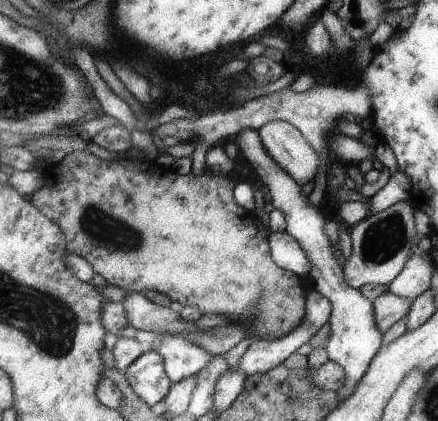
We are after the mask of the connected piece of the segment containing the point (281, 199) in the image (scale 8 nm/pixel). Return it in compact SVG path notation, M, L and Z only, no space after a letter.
M246 128L246 130L240 132L237 138L241 154L256 171L259 180L269 189L272 199L270 207L280 210L285 215L287 220L286 231L302 244L302 248L310 256L310 262L312 262L310 283L315 290L318 290L319 294L326 296L332 302L333 312L329 320L331 331L324 349L327 351L329 359L345 369L346 384L338 390L340 404L342 404L346 398L350 398L354 394L358 384L362 382L362 378L370 370L372 360L378 356L378 352L384 345L383 336L385 333L378 328L373 302L365 298L359 289L351 288L348 284L343 266L340 266L340 262L336 260L335 245L332 244L328 234L326 234L325 225L328 214L322 210L322 205L314 206L310 202L310 198L304 194L304 188L300 186L300 182L296 182L268 154L264 144L262 144L259 130Z

